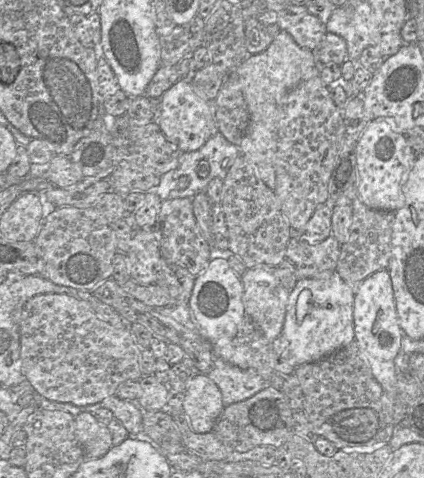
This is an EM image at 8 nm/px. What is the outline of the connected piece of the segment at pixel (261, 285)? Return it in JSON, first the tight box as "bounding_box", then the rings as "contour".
{"bounding_box":[241,266,291,342],"contour":[[[257,266],[247,269],[241,276],[246,315],[271,342],[282,334],[291,292],[280,284],[274,269]]]}

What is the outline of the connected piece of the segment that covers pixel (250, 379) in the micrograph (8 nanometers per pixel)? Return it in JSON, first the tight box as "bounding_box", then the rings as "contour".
{"bounding_box":[207,357,269,407],"contour":[[[216,357],[207,376],[220,389],[224,407],[247,400],[269,386],[256,370],[243,370]]]}

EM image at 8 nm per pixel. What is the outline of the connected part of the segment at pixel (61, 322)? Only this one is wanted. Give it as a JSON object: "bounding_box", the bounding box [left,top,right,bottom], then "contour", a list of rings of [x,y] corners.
{"bounding_box":[20,294,143,406],"contour":[[[40,294],[31,298],[24,306],[20,326],[20,356],[26,379],[32,384],[36,392],[48,400],[55,402],[71,403],[75,406],[87,406],[101,402],[107,397],[116,394],[118,387],[127,380],[139,381],[143,374],[140,369],[140,356],[142,349],[136,343],[130,330],[130,325],[126,329],[118,329],[111,324],[99,319],[92,308],[86,302],[80,301],[67,294]]]}

